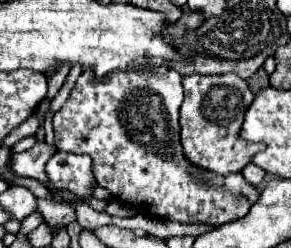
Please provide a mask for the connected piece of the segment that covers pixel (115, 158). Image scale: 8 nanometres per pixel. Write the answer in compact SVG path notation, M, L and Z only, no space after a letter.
M168 68L168 72L158 70L126 70L110 72L102 80L90 80L90 72L82 72L68 102L54 114L54 144L58 150L88 154L92 158L96 182L110 190L112 196L136 208L144 216L158 216L162 220L180 224L206 224L222 226L226 222L246 216L254 200L258 200L258 190L244 180L240 172L230 176L218 176L210 170L198 168L186 160L180 144L180 124L178 110L182 104L182 76Z

